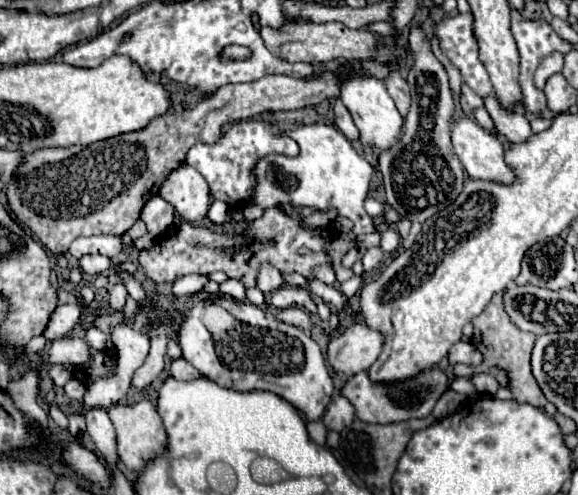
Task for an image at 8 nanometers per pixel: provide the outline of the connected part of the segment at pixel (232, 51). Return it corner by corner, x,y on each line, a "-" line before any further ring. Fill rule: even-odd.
228,45
228,47
224,47
222,53
220,53
222,59
248,59
250,55
252,55
250,49
240,47
240,45

